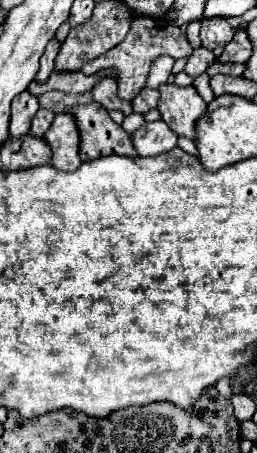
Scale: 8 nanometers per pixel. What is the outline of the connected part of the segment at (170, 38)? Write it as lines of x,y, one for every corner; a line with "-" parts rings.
134,17
126,39
120,45
116,45
114,49
106,51
104,55
84,63
82,73
84,75
92,75
92,73
98,73
98,71
104,71
104,69
112,69
114,75
116,75
116,83
118,83
118,97
124,99
124,101
132,101
144,89
150,63
156,57
170,55
174,59
180,59
180,57
188,57
190,53
192,53
192,47
188,43
186,35
182,35
176,25
172,25
172,23
164,21
164,19

